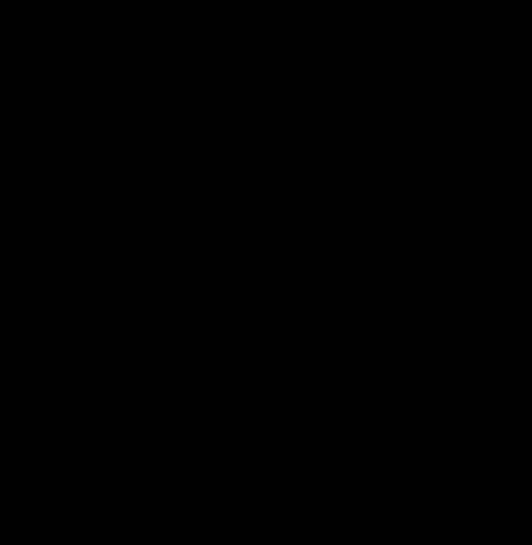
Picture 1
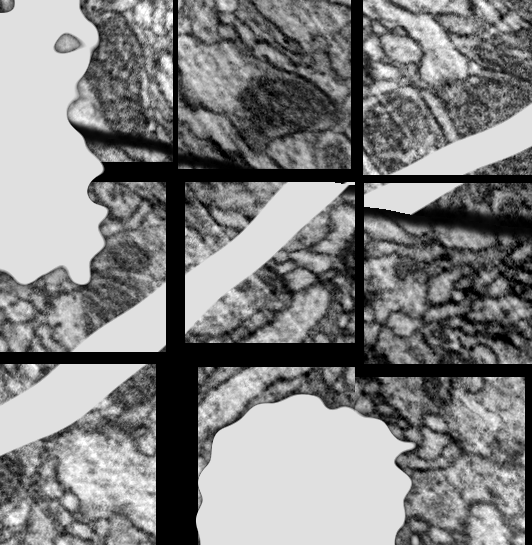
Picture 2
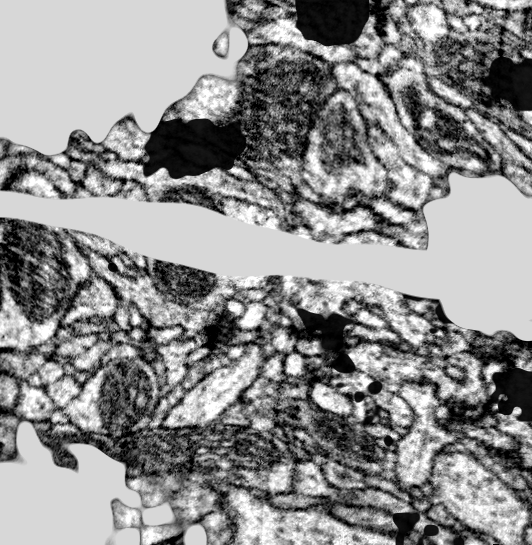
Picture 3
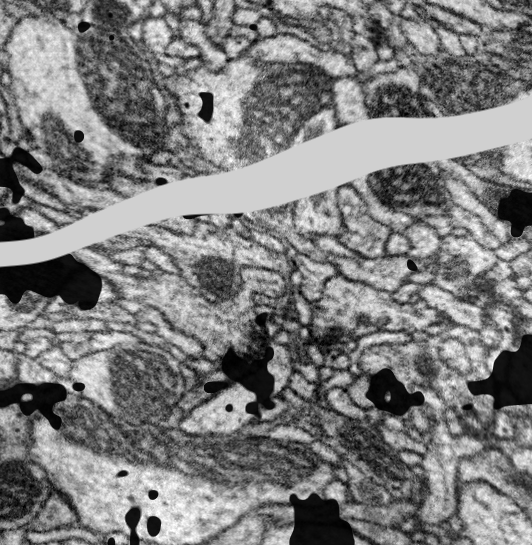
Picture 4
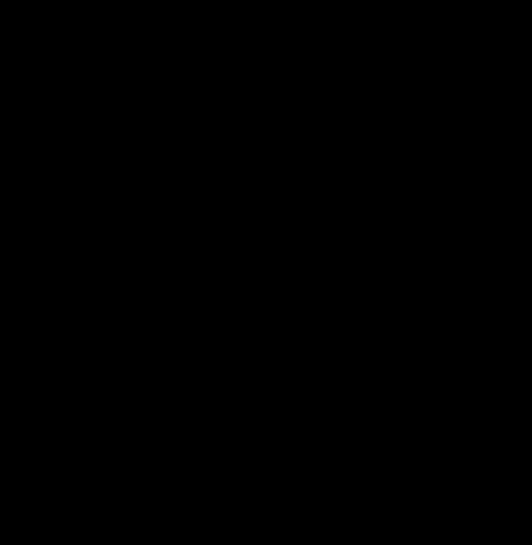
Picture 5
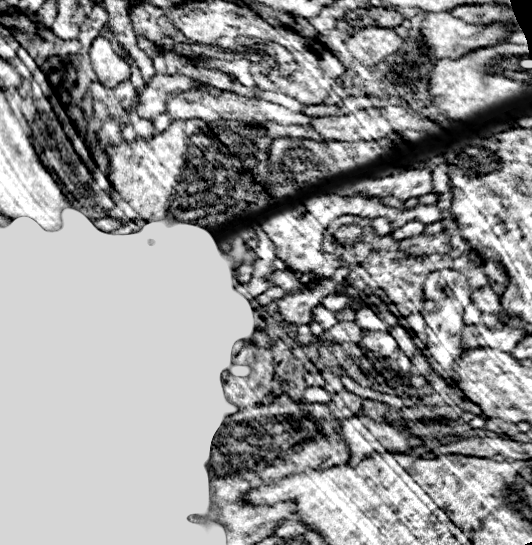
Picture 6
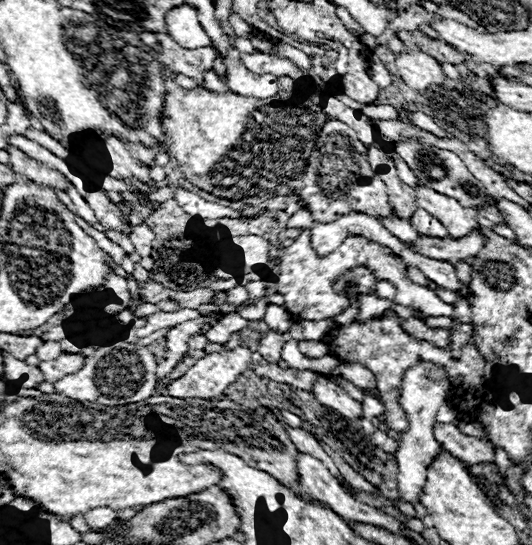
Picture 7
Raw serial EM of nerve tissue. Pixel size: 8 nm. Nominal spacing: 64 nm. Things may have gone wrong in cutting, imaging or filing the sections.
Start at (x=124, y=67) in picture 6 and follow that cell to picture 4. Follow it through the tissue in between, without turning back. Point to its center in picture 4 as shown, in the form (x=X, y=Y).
(x=157, y=36)

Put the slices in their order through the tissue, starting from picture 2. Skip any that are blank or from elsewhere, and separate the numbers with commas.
2, 4, 3, 7, 6

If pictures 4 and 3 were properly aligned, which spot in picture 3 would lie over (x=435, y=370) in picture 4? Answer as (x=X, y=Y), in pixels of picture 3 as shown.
(x=433, y=383)

